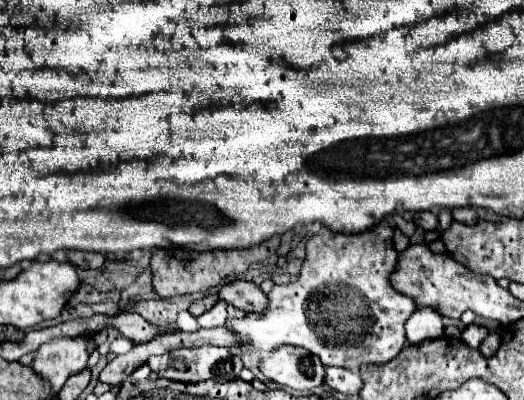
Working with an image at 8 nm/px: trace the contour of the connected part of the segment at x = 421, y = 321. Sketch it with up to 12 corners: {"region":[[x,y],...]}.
{"region":[[419,307],[407,321],[407,339],[445,335],[443,317],[431,307]]}

